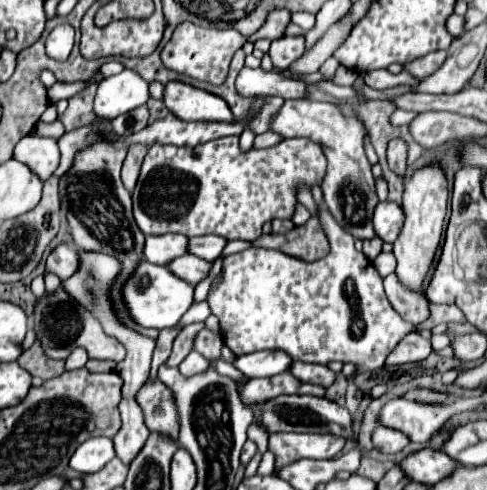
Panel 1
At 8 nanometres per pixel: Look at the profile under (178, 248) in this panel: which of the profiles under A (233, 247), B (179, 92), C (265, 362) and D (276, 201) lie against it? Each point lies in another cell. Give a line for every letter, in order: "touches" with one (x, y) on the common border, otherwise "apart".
A: apart
B: apart
C: apart
D: touches (169, 233)

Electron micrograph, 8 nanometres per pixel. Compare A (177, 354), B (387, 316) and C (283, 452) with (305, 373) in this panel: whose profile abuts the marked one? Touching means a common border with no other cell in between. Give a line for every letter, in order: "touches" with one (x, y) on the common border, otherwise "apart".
A: apart
B: touches (309, 362)
C: apart

